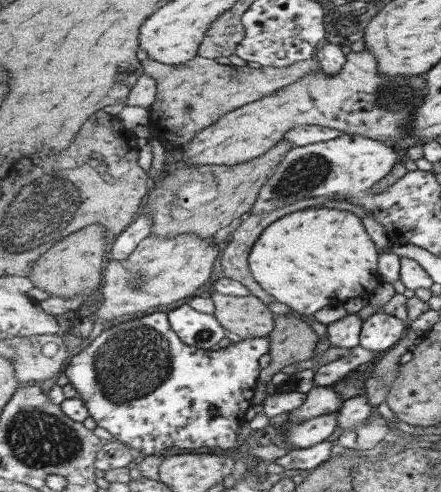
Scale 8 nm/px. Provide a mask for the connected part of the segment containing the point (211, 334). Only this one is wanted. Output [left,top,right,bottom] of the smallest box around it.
[168,304,227,351]

